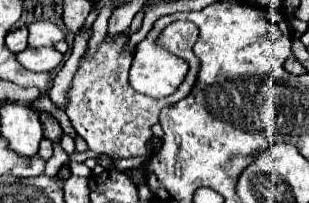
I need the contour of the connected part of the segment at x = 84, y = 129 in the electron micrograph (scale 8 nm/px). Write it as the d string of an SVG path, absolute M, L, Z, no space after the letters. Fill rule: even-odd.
M122 34L118 40L106 38L96 56L92 60L86 60L86 56L80 62L80 70L74 76L72 90L70 90L70 104L66 106L66 114L74 126L74 130L88 142L90 150L108 154L112 158L132 158L132 156L144 156L148 158L148 140L152 136L152 126L158 122L160 110L164 106L170 106L182 98L186 98L196 82L196 74L200 68L200 62L196 56L180 56L188 62L190 70L180 84L180 88L170 94L168 98L148 98L140 92L136 92L128 84L128 70L132 64L132 56L126 54L124 44L128 40L128 34Z

